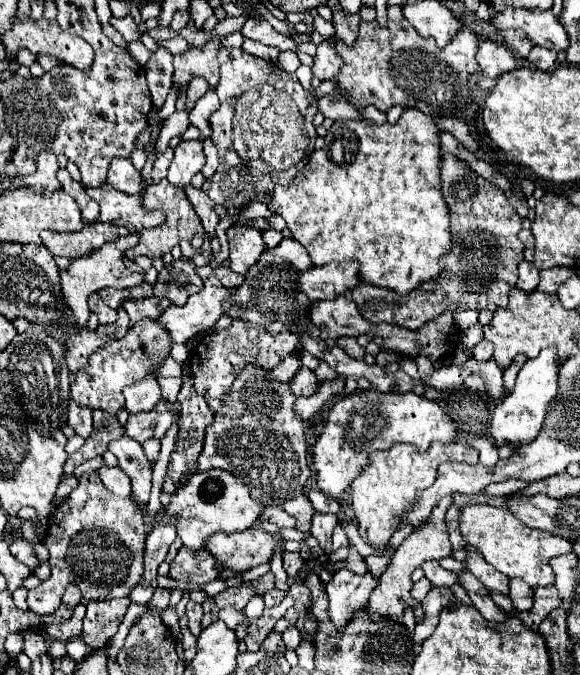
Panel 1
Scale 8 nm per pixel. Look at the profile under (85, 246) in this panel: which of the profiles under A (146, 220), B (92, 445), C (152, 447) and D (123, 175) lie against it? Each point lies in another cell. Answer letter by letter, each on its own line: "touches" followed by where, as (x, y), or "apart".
A: touches (105, 222)
B: apart
C: apart
D: apart

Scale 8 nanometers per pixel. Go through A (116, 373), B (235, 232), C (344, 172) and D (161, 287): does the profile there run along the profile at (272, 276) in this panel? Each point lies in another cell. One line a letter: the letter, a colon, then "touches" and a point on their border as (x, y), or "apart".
A: touches (164, 329)
B: touches (256, 262)
C: touches (304, 247)
D: touches (189, 295)

